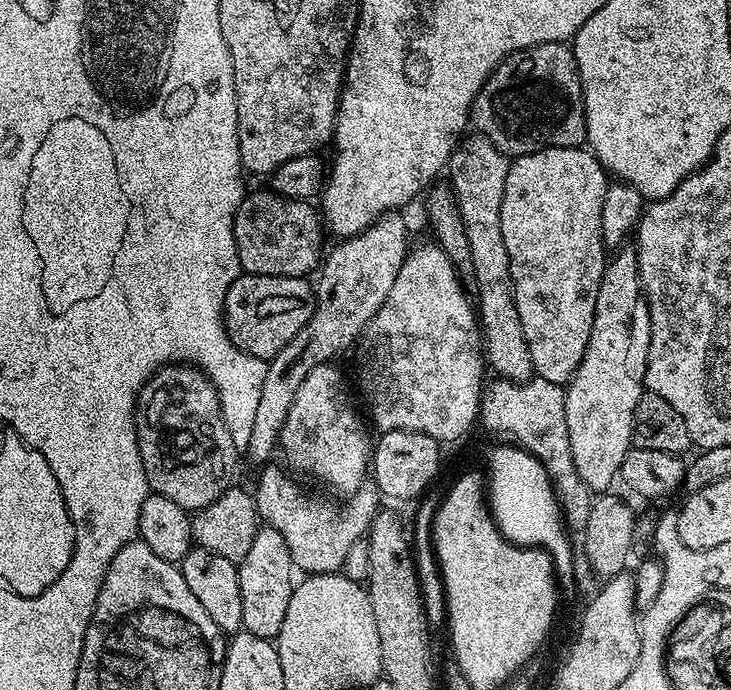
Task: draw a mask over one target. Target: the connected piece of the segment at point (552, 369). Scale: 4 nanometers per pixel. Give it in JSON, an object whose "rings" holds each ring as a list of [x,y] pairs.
{"rings":[[[584,146],[542,149],[525,156],[517,156],[508,165],[506,190],[502,194],[502,242],[506,242],[506,254],[510,258],[512,293],[514,302],[518,306],[518,318],[522,318],[522,334],[526,334],[526,346],[530,350],[532,370],[535,375],[546,378],[546,382],[567,385],[572,375],[578,370],[586,354],[586,346],[590,342],[590,330],[594,326],[594,306],[598,302],[598,286],[602,282],[606,263],[606,249],[602,238],[602,202],[606,198],[609,183],[609,173],[604,171],[598,158]]]}

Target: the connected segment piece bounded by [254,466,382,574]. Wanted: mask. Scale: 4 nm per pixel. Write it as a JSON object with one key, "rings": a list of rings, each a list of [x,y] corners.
{"rings":[[[265,467],[261,471],[265,472],[261,474],[256,488],[254,487],[254,499],[259,519],[267,527],[278,530],[278,534],[282,534],[282,538],[286,538],[286,546],[290,550],[290,558],[292,559],[293,565],[299,571],[301,568],[304,574],[339,573],[344,568],[342,566],[347,562],[348,555],[352,552],[352,547],[359,542],[360,535],[362,535],[362,540],[365,533],[369,531],[372,520],[381,507],[382,497],[376,491],[375,483],[365,482],[361,484],[359,490],[351,493],[345,499],[348,501],[339,508],[338,505],[331,504],[328,500],[319,500],[316,496],[307,496],[294,481],[288,480],[289,473],[283,467],[280,467],[281,469],[272,467]]]}

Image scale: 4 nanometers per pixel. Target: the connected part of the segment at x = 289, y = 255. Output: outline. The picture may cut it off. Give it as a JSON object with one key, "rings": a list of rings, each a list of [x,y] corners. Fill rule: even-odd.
{"rings":[[[249,191],[234,218],[234,242],[241,269],[250,276],[303,276],[315,273],[322,260],[320,247],[326,225],[317,205],[307,200],[288,200],[277,192]]]}

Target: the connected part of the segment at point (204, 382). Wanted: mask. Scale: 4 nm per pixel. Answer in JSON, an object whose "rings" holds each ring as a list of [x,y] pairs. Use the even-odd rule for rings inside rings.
{"rings":[[[169,364],[161,368],[159,372],[155,372],[144,384],[144,389],[136,398],[136,437],[138,438],[138,450],[142,458],[144,473],[148,479],[149,489],[158,495],[165,495],[166,498],[176,502],[178,506],[189,510],[199,510],[210,506],[210,502],[214,502],[226,489],[233,487],[232,475],[236,472],[236,440],[232,437],[227,422],[226,416],[220,409],[220,399],[216,393],[216,388],[199,368],[191,364]]]}

